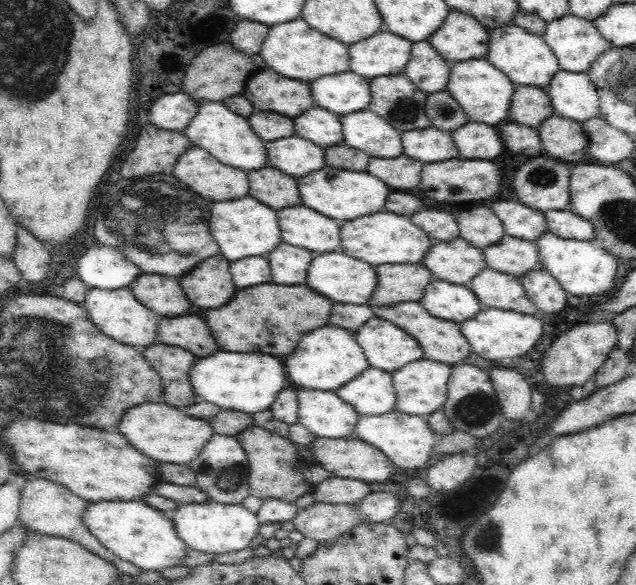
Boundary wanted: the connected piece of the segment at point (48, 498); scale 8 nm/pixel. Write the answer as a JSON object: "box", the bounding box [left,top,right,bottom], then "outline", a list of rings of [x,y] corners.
{"box":[17,477,136,569],"outline":[[[32,477],[25,486],[21,488],[21,501],[19,503],[19,516],[17,521],[29,531],[49,535],[52,537],[61,537],[76,541],[83,545],[89,552],[95,553],[98,557],[111,561],[117,569],[136,569],[134,563],[124,561],[116,557],[109,549],[106,549],[97,537],[94,537],[90,530],[82,523],[82,514],[86,507],[90,505],[89,501],[74,495],[68,488],[62,484]]]}

